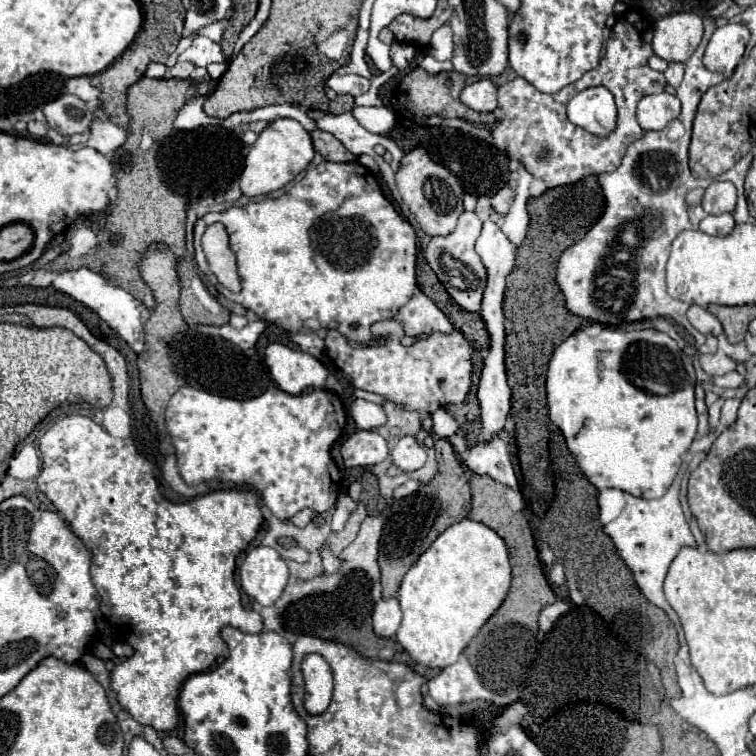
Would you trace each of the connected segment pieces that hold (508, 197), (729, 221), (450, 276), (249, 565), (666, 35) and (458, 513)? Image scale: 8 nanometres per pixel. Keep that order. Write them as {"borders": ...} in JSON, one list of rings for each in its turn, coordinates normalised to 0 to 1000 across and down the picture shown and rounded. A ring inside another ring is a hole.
{"borders":[[[[667,247],[661,250],[653,261],[651,261],[651,274],[656,282],[661,284],[669,284],[669,279],[675,276],[675,269],[680,266],[680,253],[675,247]]],[[[955,282],[955,284],[937,284],[929,295],[926,295],[926,306],[939,308],[939,311],[963,311],[971,303],[971,290],[966,282]]],[[[614,279],[606,290],[603,303],[590,313],[571,313],[563,332],[561,332],[561,340],[563,340],[566,351],[579,364],[579,369],[590,380],[593,390],[614,411],[622,411],[622,414],[635,411],[638,388],[640,388],[640,380],[643,380],[643,356],[638,353],[638,345],[632,343],[632,337],[627,332],[627,321],[635,311],[635,303],[638,303],[638,290],[630,282]]],[[[360,724],[333,726],[317,747],[317,774],[323,784],[344,800],[362,798],[381,771],[378,742]]],[[[892,17],[865,33],[865,70],[884,83],[905,83],[926,60],[929,22],[921,17]]],[[[577,581],[574,594],[577,594],[577,610],[582,626],[577,626],[571,636],[561,639],[550,655],[521,663],[516,673],[516,684],[511,687],[503,713],[503,734],[500,734],[508,792],[519,792],[526,787],[532,763],[550,745],[550,739],[569,724],[569,718],[574,718],[585,702],[590,702],[601,692],[608,692],[622,679],[619,634],[614,628],[608,610],[601,602],[598,589],[593,586],[593,581]]]]}

